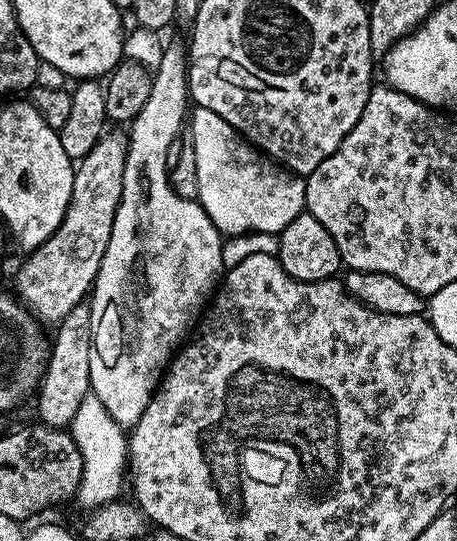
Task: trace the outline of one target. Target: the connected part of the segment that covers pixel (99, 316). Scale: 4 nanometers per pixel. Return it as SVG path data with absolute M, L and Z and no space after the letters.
M178 42L171 46L169 43L163 49L160 64L152 77L152 92L148 92L144 108L140 108L128 126L120 204L116 208L116 220L112 220L112 236L108 236L108 248L104 252L100 272L88 298L92 316L90 389L93 397L108 408L108 416L123 428L133 428L140 416L144 416L144 408L148 408L171 358L187 341L224 277L223 235L219 234L208 212L204 212L197 200L180 196L170 183L168 147L183 133L192 106L187 47L183 43L182 46Z

